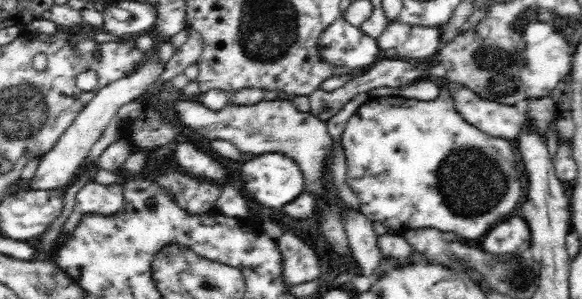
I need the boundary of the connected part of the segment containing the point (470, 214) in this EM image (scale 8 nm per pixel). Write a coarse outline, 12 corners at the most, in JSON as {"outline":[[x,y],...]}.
{"outline":[[449,93],[373,97],[343,133],[369,220],[474,242],[517,213],[512,142]]}

